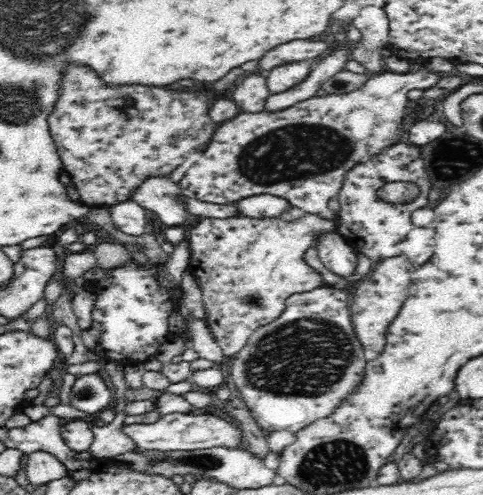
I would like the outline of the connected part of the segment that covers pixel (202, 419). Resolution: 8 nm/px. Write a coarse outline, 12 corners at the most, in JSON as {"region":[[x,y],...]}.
{"region":[[168,413],[124,424],[143,450],[241,447],[242,430],[224,416]]}

